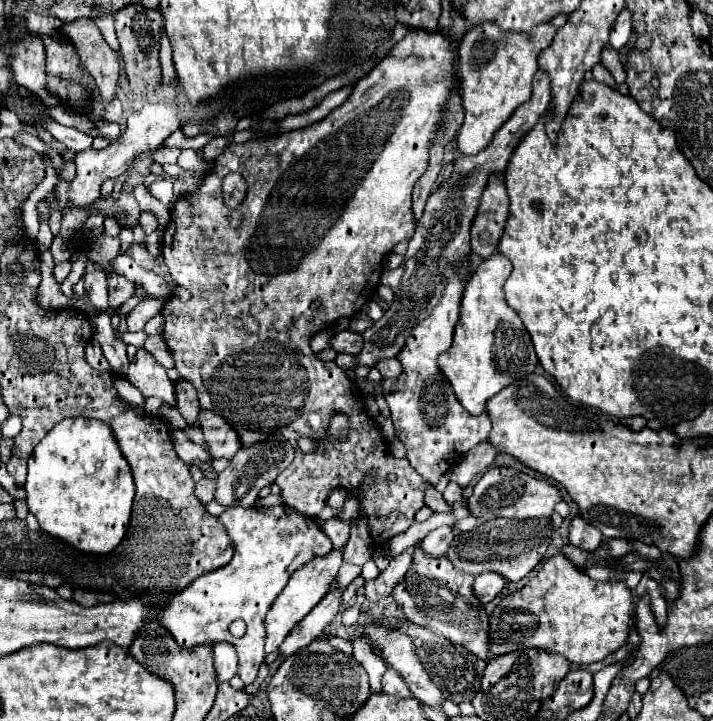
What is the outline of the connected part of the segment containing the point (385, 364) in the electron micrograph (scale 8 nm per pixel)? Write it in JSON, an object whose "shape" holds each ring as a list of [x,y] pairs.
{"shape":[[[379,359],[377,361],[377,369],[379,369],[379,373],[381,373],[383,379],[401,375],[401,363],[397,363],[395,359]]]}

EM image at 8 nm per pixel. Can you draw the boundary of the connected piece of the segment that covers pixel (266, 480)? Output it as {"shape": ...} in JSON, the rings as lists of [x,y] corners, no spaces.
{"shape":[[[269,435],[257,443],[253,443],[251,447],[241,447],[231,459],[229,459],[229,467],[225,471],[219,473],[217,477],[217,493],[215,499],[221,505],[243,505],[243,507],[251,507],[255,505],[255,499],[259,495],[259,491],[263,487],[271,487],[277,479],[277,475],[291,465],[295,457],[295,447],[281,435]]]}

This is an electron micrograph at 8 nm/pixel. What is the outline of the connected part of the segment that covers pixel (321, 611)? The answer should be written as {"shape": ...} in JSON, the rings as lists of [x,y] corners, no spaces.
{"shape":[[[339,589],[327,593],[325,599],[321,599],[321,603],[317,603],[313,611],[305,615],[305,619],[301,619],[297,627],[293,627],[293,631],[287,635],[287,639],[279,647],[279,661],[283,661],[287,655],[295,653],[301,647],[307,647],[311,641],[315,641],[325,631],[325,627],[339,613],[339,599],[341,599]]]}

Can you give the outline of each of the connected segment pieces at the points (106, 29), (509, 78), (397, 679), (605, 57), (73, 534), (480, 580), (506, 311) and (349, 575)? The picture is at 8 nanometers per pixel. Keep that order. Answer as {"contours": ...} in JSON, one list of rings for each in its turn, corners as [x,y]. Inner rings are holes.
{"contours":[[[[95,9],[91,19],[97,23],[97,27],[101,27],[101,33],[103,33],[105,41],[109,43],[109,47],[111,47],[115,53],[119,53],[119,41],[117,41],[117,37],[115,37],[113,17],[111,17],[109,13],[105,13],[105,11],[99,11],[99,9]]],[[[483,23],[473,27],[461,41],[459,63],[459,89],[463,99],[465,121],[457,135],[457,149],[463,155],[477,155],[485,149],[501,125],[513,115],[513,111],[529,101],[531,81],[537,71],[539,53],[553,41],[555,29],[545,23],[539,33],[527,37],[525,33],[501,31],[495,23]]],[[[387,669],[383,675],[383,691],[395,697],[413,697],[413,693],[409,691],[407,683],[401,679],[401,675],[395,669]]],[[[607,45],[605,51],[601,51],[601,63],[613,73],[617,85],[625,83],[625,69],[623,69],[623,65],[619,61],[619,53],[611,45]]],[[[65,419],[53,427],[41,439],[39,447],[33,449],[33,455],[29,457],[29,473],[27,473],[27,505],[29,511],[37,517],[41,531],[53,535],[55,539],[61,539],[69,547],[87,553],[87,555],[109,555],[125,537],[127,525],[131,519],[131,505],[135,495],[133,477],[129,471],[129,465],[125,463],[125,457],[121,455],[113,431],[101,421],[95,419]]],[[[481,573],[473,581],[473,593],[481,605],[487,605],[489,601],[493,601],[501,593],[505,583],[507,581],[497,573]]],[[[495,253],[477,267],[463,293],[461,317],[453,333],[453,345],[439,357],[439,367],[453,385],[459,403],[473,415],[481,415],[487,399],[513,383],[513,379],[519,379],[521,371],[525,377],[537,367],[531,337],[519,315],[505,303],[503,285],[511,275],[511,269],[511,261],[501,253]]],[[[343,563],[339,567],[339,573],[337,573],[337,583],[341,587],[341,591],[345,591],[347,583],[351,583],[357,575],[361,575],[361,571],[357,569],[357,565],[351,565],[351,563]]]]}

